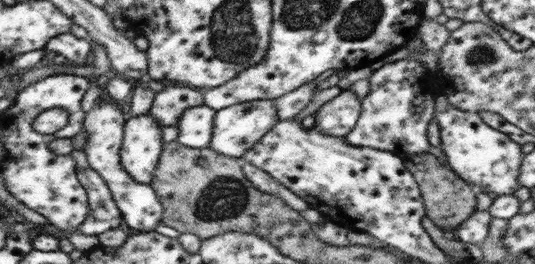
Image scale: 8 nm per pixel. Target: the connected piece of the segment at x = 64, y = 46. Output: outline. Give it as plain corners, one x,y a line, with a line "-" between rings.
70,32
54,36
45,48
47,51
55,51
64,56
69,65
85,66
92,59
92,44
89,38
78,38

